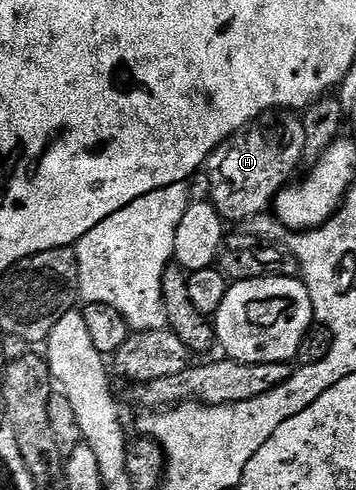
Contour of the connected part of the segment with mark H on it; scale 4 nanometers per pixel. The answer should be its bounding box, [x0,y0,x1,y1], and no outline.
[209,111,305,222]

